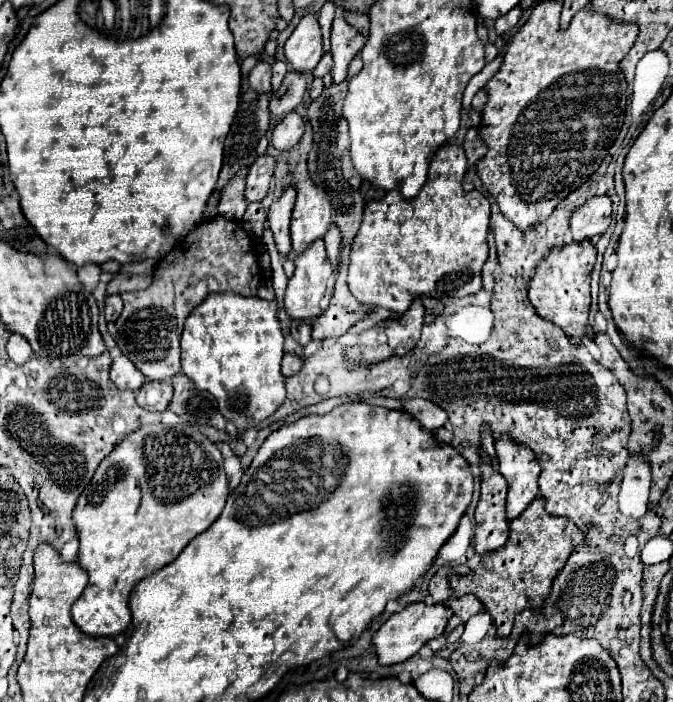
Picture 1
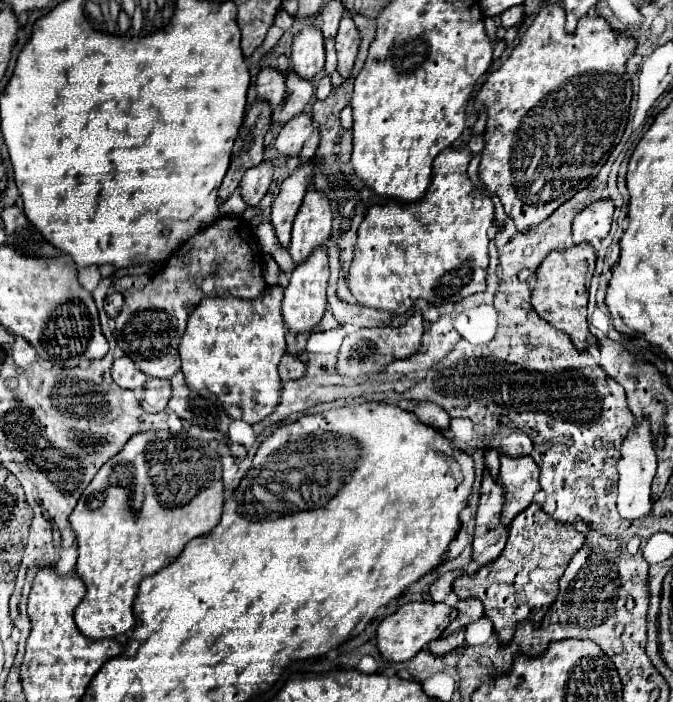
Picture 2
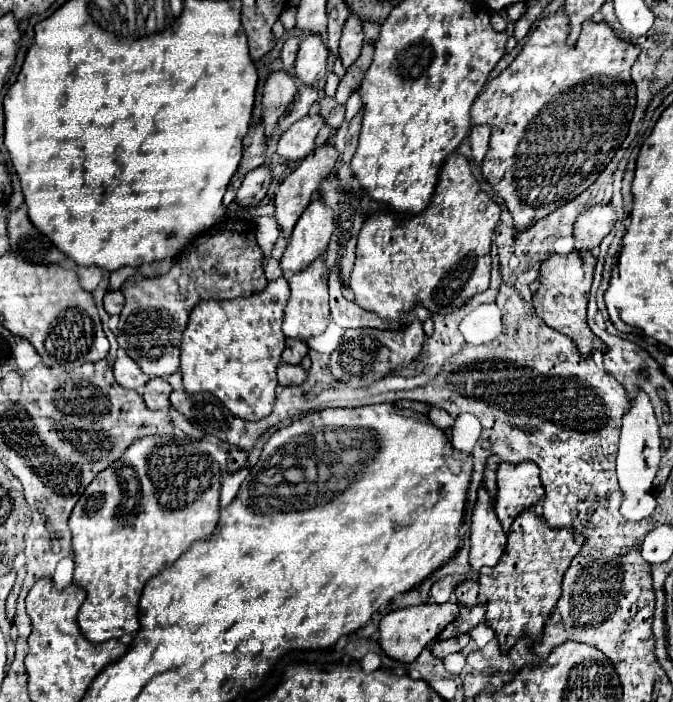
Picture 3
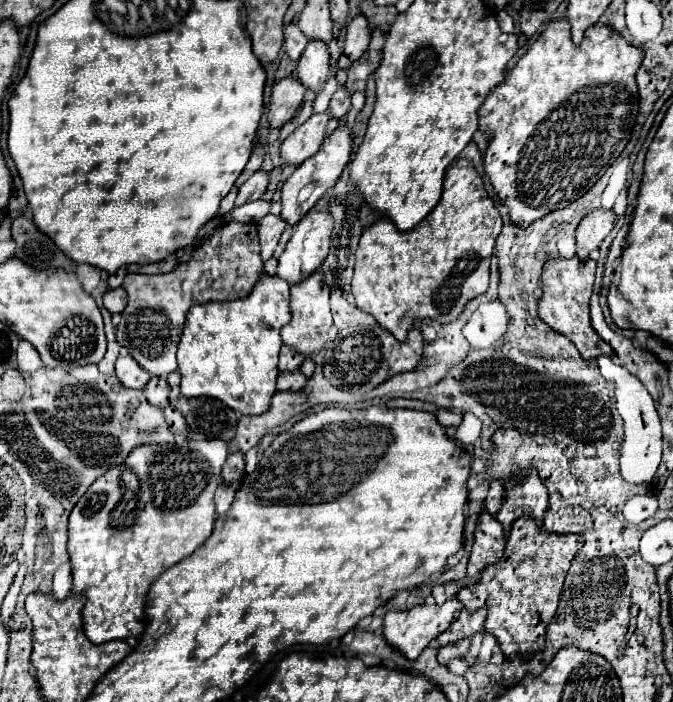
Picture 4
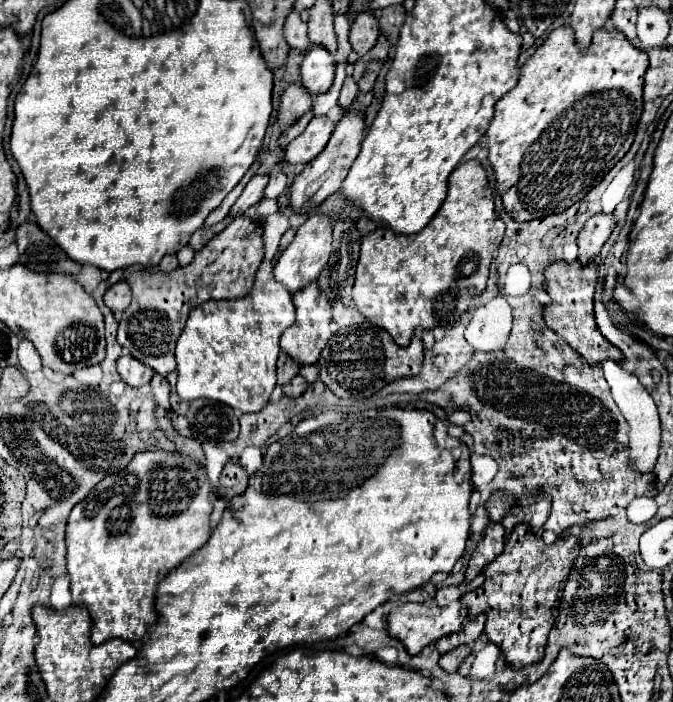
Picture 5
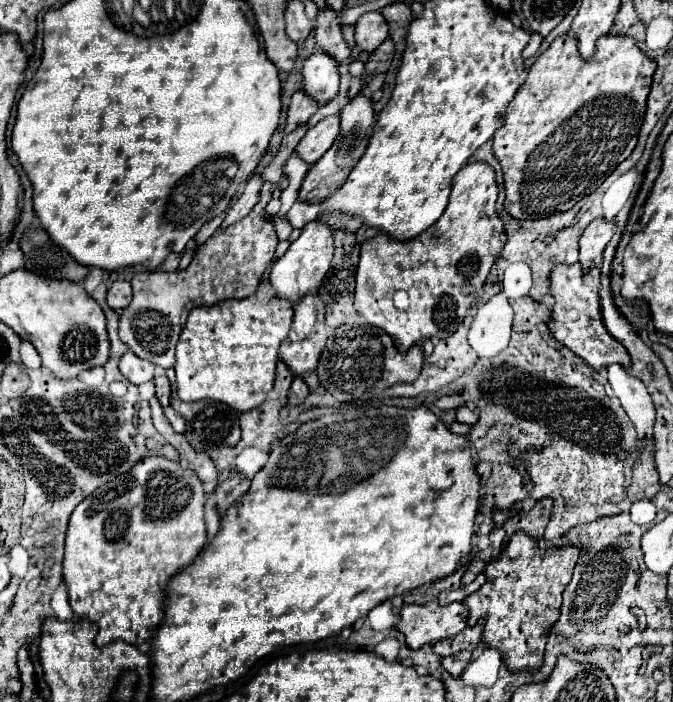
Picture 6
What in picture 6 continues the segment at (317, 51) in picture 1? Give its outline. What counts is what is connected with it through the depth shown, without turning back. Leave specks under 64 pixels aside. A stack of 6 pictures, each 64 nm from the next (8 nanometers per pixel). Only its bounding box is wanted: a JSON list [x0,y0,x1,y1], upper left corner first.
[302,52,340,104]

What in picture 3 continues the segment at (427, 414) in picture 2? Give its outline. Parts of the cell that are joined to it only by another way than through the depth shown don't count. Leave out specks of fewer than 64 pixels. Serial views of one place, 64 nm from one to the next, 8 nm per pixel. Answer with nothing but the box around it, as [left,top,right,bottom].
[428,408,456,430]

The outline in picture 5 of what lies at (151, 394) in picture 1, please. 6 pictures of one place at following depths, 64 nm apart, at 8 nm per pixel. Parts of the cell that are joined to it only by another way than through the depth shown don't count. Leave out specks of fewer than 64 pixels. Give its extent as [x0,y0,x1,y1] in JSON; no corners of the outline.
[152,374,170,410]

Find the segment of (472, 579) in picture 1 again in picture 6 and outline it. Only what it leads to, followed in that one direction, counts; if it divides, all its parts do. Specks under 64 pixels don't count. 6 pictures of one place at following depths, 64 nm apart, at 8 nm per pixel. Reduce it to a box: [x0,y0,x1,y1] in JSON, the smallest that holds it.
[464,532,578,672]

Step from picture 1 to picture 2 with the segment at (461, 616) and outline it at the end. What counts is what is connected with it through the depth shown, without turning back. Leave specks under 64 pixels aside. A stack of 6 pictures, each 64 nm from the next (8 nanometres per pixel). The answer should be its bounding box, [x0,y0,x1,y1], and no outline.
[442,600,484,636]

